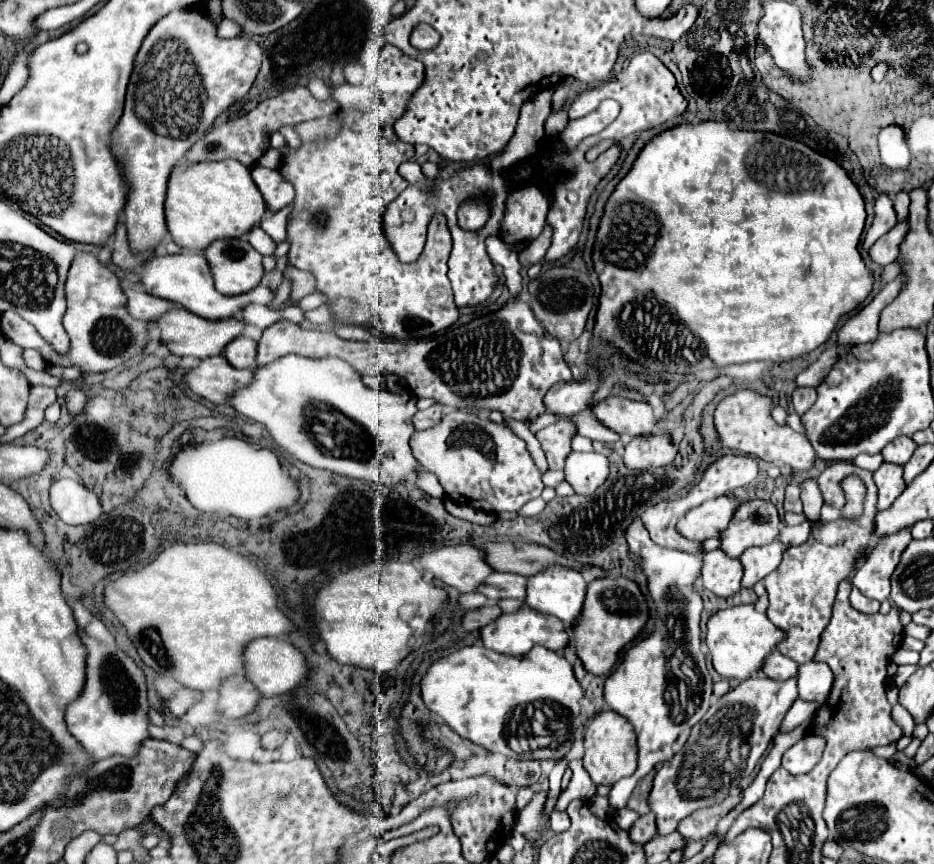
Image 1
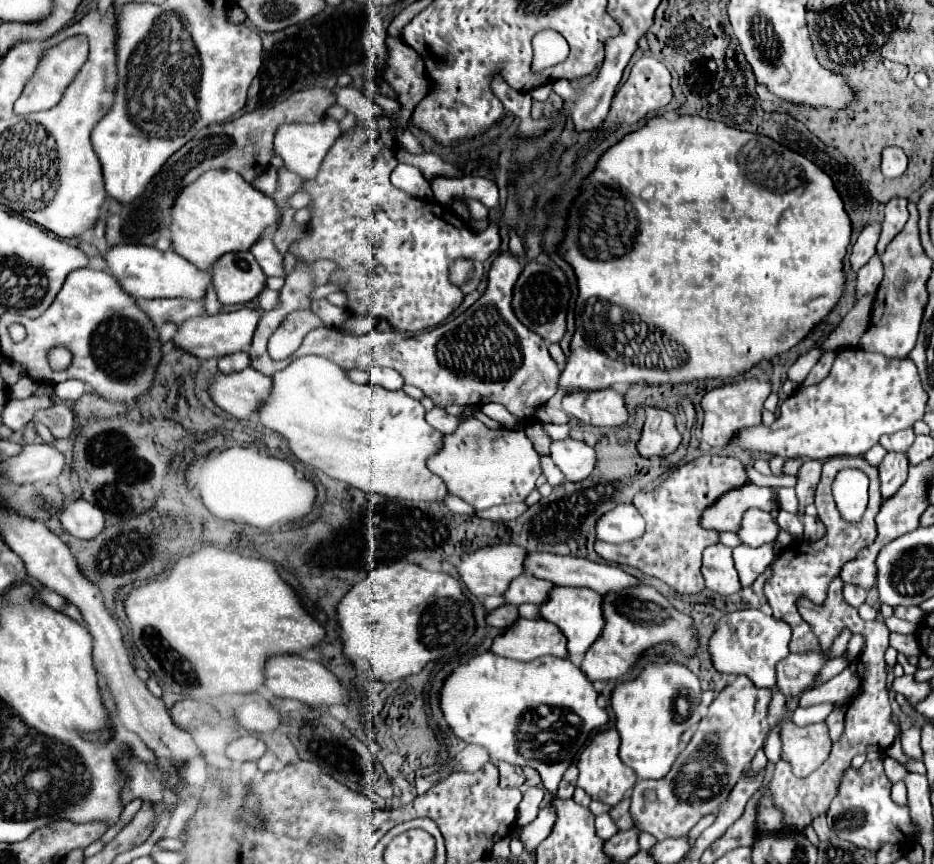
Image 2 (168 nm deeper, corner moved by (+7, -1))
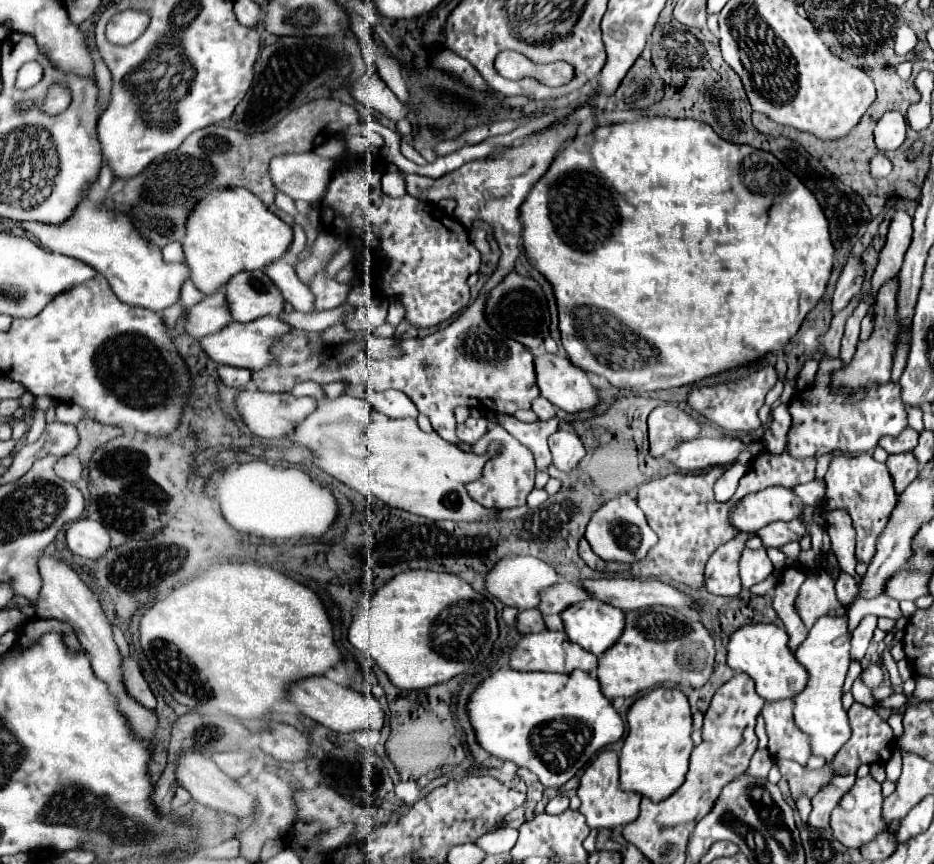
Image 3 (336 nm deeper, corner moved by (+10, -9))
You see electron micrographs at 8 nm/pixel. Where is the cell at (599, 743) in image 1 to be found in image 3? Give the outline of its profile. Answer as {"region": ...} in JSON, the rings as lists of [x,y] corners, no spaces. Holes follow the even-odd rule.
{"region":[[[614,751],[600,753],[590,767],[584,771],[578,787],[578,797],[582,801],[580,813],[586,817],[586,823],[590,829],[616,829],[624,827],[638,819],[640,815],[640,795],[638,793],[626,793],[620,789],[618,781],[618,755]]]}

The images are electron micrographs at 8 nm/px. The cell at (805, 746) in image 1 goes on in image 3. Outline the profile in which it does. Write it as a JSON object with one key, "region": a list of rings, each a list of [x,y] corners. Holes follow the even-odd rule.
{"region":[[[784,699],[782,703],[766,703],[762,709],[762,717],[766,721],[768,735],[768,751],[774,759],[792,759],[800,765],[806,765],[810,751],[810,741],[798,727],[794,727],[792,719],[794,701]]]}

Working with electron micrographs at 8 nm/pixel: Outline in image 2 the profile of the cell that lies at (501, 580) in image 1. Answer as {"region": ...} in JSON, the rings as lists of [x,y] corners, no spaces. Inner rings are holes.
{"region":[[[523,573],[511,581],[507,591],[503,593],[503,599],[507,605],[521,605],[521,603],[537,603],[539,605],[547,599],[547,593],[551,587],[553,587],[553,583]]]}

